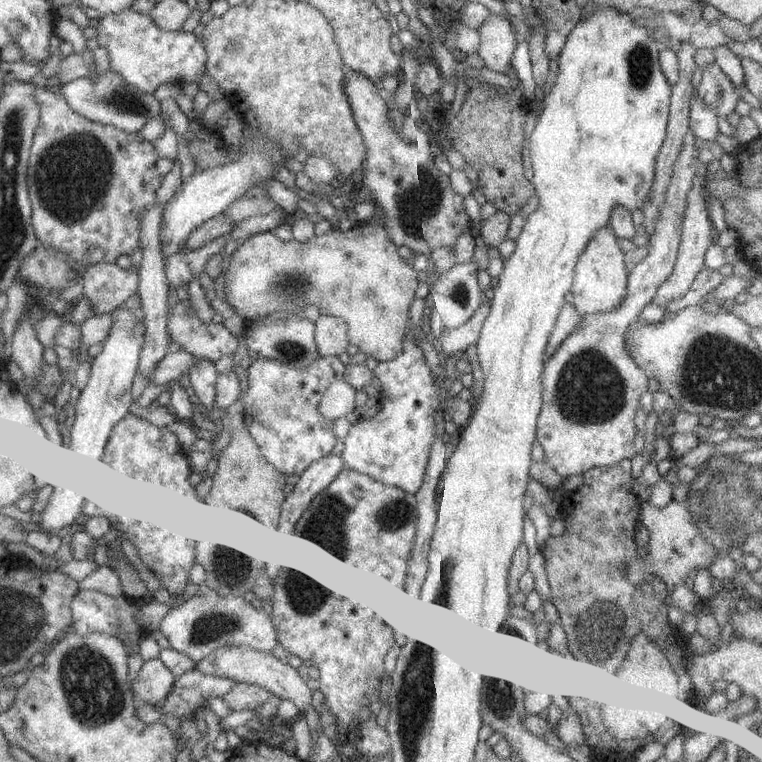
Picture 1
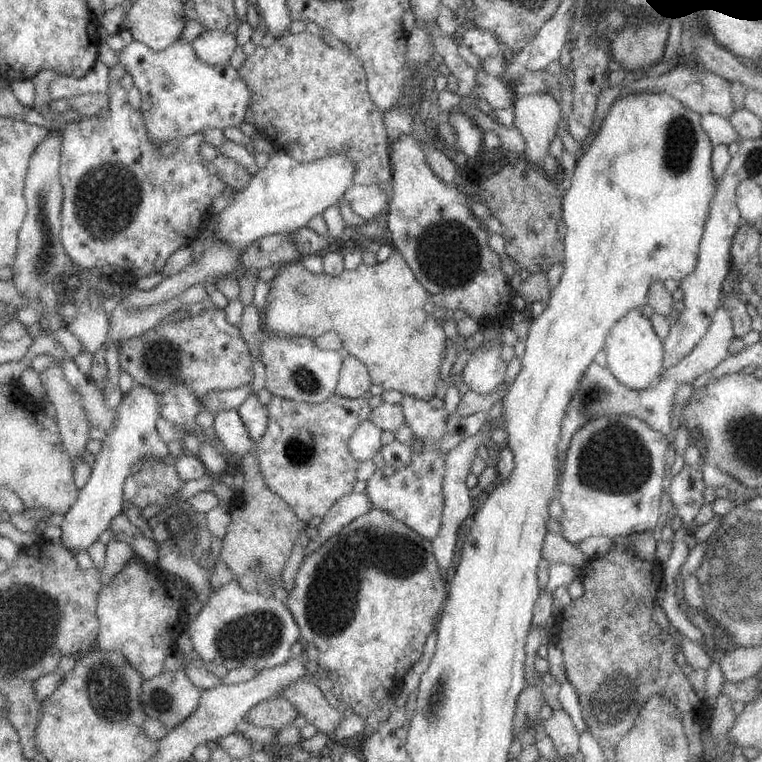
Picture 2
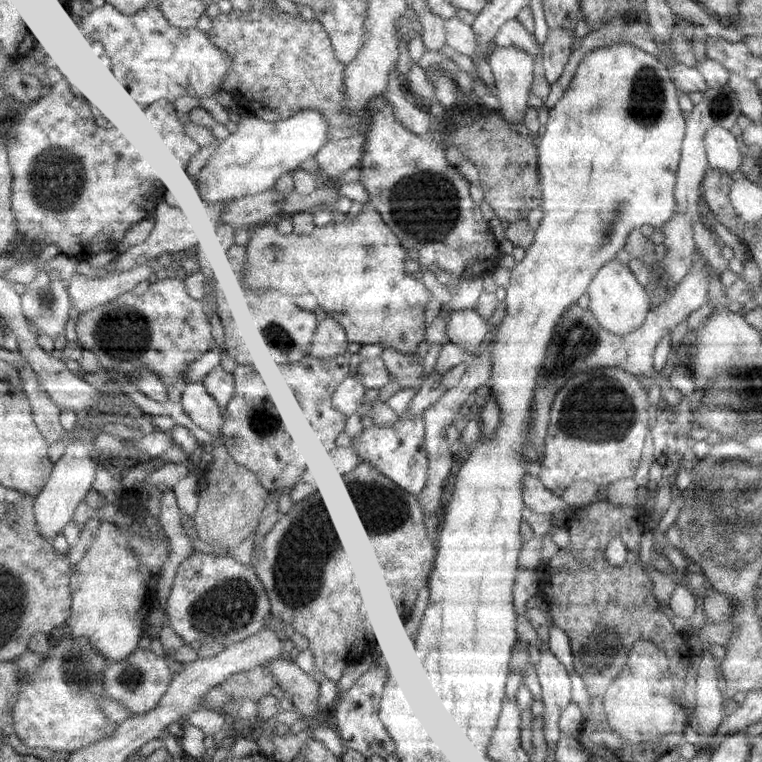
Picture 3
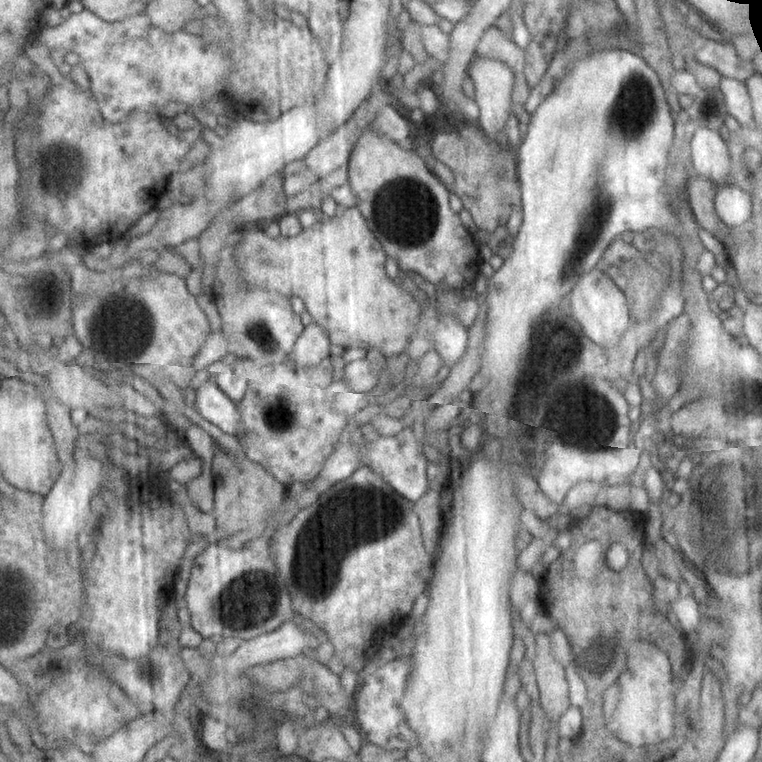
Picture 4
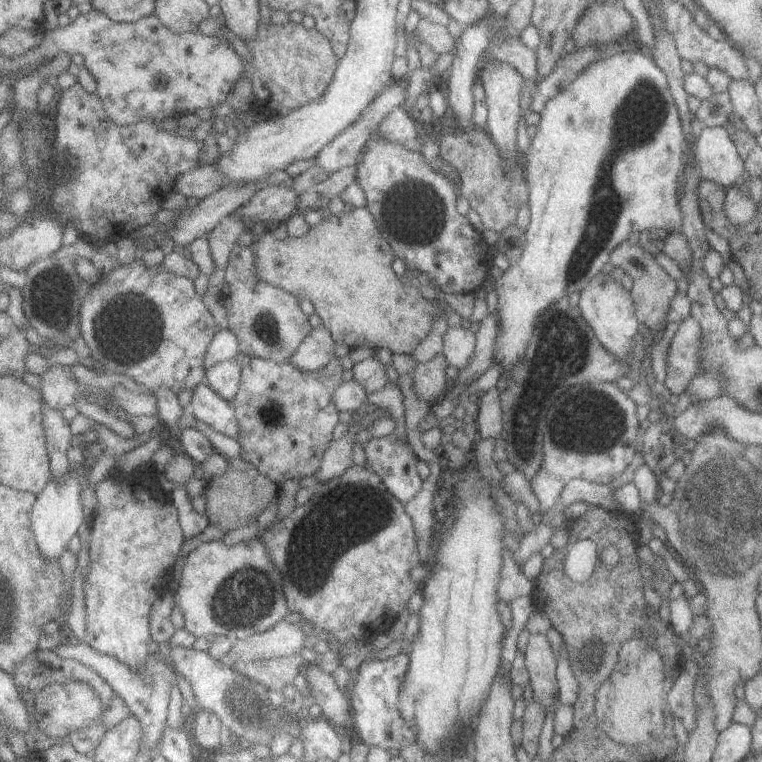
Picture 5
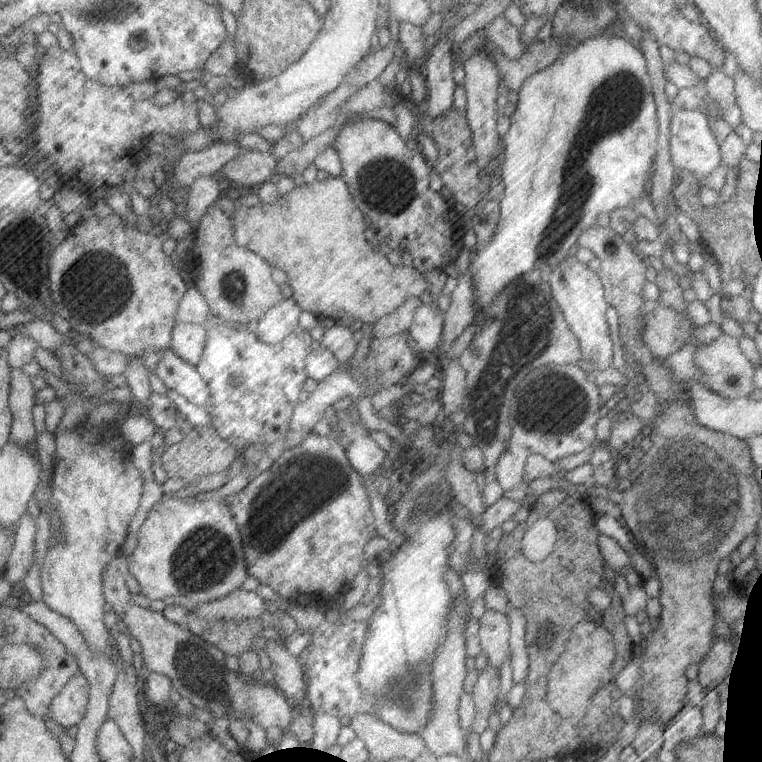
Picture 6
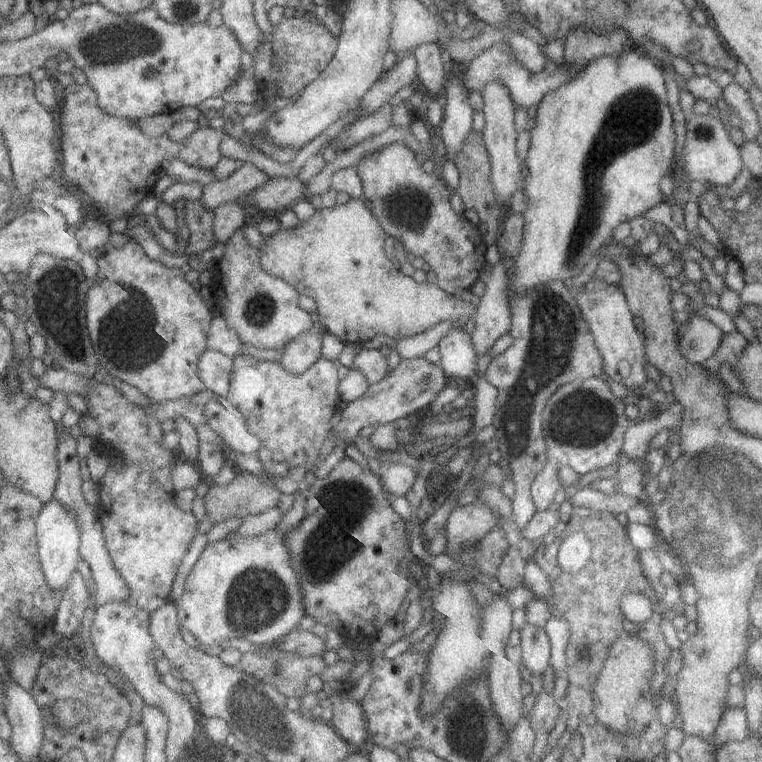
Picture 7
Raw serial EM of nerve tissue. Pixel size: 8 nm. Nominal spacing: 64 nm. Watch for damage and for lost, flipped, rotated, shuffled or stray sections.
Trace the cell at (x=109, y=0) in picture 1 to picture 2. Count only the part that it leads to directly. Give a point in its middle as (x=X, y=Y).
(x=160, y=20)

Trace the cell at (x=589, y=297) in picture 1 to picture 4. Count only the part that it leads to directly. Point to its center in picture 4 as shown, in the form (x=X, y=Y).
(x=599, y=307)

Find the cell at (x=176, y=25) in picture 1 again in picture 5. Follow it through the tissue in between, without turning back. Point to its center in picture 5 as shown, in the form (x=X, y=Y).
(x=184, y=10)

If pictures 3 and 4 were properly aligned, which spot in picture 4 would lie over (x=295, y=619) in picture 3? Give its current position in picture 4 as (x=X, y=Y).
(x=314, y=614)

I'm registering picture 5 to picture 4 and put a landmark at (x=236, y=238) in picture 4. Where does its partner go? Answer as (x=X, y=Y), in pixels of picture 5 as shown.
(x=244, y=239)

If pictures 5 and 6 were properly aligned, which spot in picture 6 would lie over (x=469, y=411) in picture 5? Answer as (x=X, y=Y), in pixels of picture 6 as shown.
(x=433, y=385)

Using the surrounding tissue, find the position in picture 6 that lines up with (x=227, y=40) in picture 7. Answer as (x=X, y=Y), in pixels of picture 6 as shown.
(x=214, y=11)

